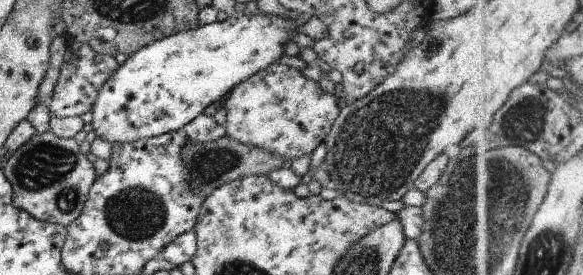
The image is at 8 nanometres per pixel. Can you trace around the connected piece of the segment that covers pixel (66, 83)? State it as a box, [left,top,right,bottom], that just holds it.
[46,39,118,118]

